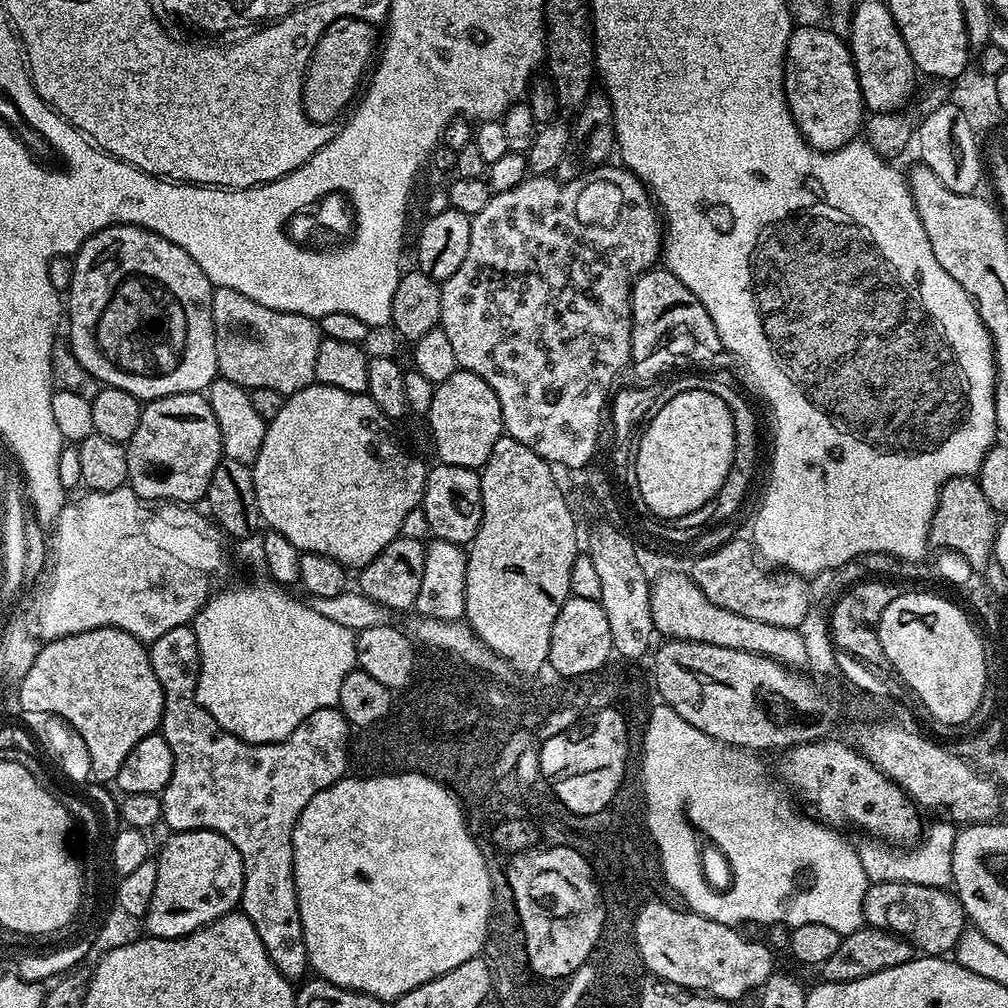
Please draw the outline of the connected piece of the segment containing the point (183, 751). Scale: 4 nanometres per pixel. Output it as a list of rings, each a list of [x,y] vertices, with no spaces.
[[[183,624],[174,630],[166,630],[162,638],[151,641],[148,657],[154,666],[154,674],[158,674],[158,686],[162,686],[164,695],[159,731],[174,754],[174,774],[170,774],[170,782],[162,793],[163,823],[168,823],[173,833],[194,832],[198,828],[217,832],[236,847],[244,863],[244,889],[239,911],[250,918],[254,930],[258,930],[258,938],[262,938],[262,946],[266,946],[266,954],[270,962],[274,962],[278,974],[290,982],[303,981],[310,969],[296,897],[292,835],[306,802],[310,802],[314,794],[331,788],[340,774],[344,748],[348,744],[348,720],[336,706],[314,710],[314,714],[310,714],[310,718],[301,722],[284,740],[276,744],[248,744],[221,730],[218,722],[214,722],[208,711],[196,701],[200,651],[192,627]]]

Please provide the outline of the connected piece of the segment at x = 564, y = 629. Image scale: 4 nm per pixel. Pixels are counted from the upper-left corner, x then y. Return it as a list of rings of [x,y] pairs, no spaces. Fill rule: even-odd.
[[[569,595],[552,627],[552,645],[548,651],[548,664],[560,676],[579,678],[587,672],[599,673],[613,655],[610,625],[606,623],[606,610],[599,600]]]

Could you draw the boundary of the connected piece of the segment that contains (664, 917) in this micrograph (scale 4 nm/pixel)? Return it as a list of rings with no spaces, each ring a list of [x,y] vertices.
[[[641,908],[636,913],[636,949],[647,971],[657,977],[660,968],[668,968],[668,960],[676,960],[676,968],[688,960],[696,968],[696,956],[704,964],[704,956],[720,956],[720,948],[728,948],[728,980],[688,980],[688,988],[697,994],[716,996],[719,1000],[739,1002],[744,995],[755,993],[752,984],[763,985],[765,972],[768,972],[769,945],[739,936],[735,927],[719,924],[713,920],[700,920],[693,916],[680,916],[668,908]]]

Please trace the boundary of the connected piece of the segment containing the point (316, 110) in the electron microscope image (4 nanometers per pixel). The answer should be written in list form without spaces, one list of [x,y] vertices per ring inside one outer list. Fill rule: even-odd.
[[[343,16],[322,34],[316,49],[312,51],[304,78],[304,113],[309,120],[319,124],[332,124],[340,115],[345,115],[344,107],[353,103],[352,95],[355,94],[364,71],[365,76],[369,71],[368,59],[371,56],[373,59],[374,49],[377,47],[375,30],[377,29],[365,20]]]

